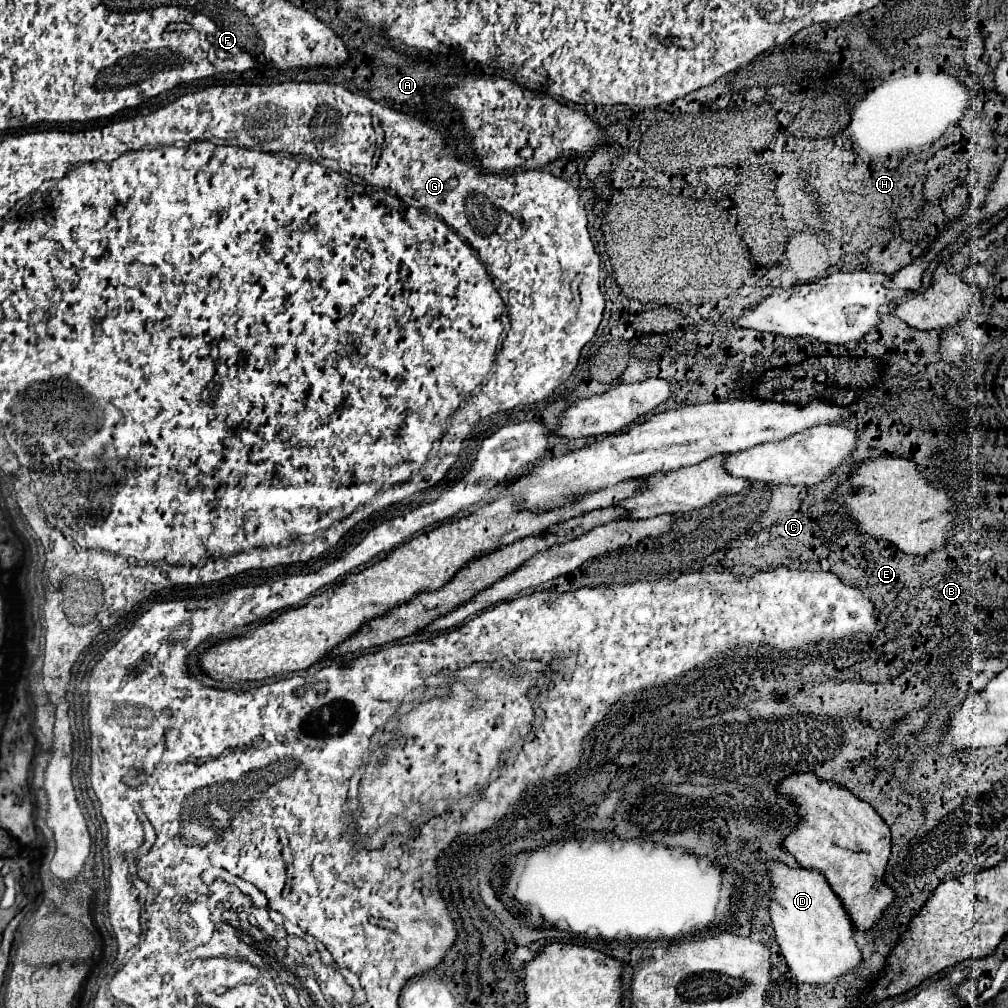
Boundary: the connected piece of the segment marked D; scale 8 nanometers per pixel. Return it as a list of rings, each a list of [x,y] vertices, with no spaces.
[[[770,862],[774,894],[770,902],[772,926],[780,950],[796,976],[804,984],[830,984],[854,972],[862,964],[862,952],[854,940],[854,924],[842,900],[832,892],[826,878],[814,870],[790,868]]]

